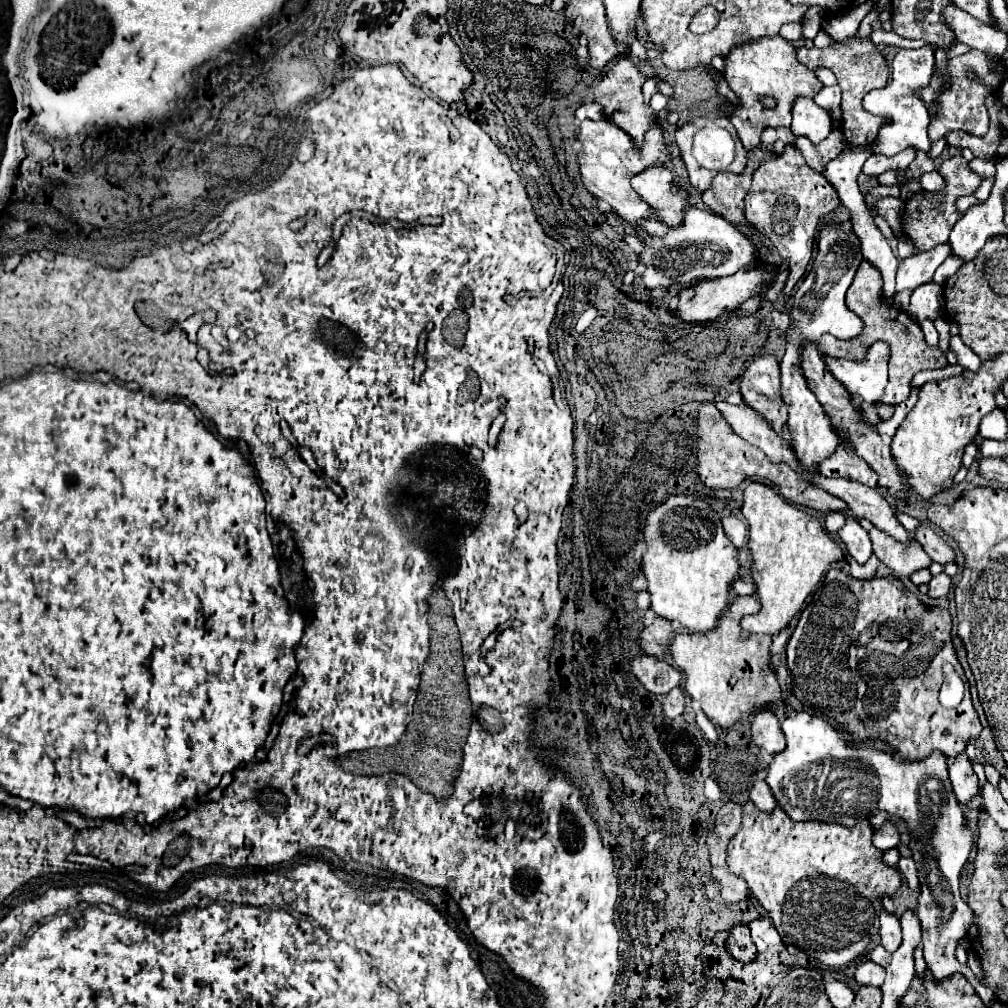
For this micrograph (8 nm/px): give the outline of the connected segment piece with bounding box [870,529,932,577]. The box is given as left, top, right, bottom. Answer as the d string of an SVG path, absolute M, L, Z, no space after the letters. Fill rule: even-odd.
M872 529L870 539L878 559L888 565L896 577L910 577L910 573L932 565L932 559L924 553L924 549L920 549L916 539L910 539L910 543L900 543L880 529Z

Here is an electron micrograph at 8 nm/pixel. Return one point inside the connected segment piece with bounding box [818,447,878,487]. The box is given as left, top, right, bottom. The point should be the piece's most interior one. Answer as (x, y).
(843, 463)

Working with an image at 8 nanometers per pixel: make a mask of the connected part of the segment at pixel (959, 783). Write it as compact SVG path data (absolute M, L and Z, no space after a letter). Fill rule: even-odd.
M952 759L950 761L950 781L954 787L954 793L960 803L968 803L970 797L978 793L978 777L972 771L970 759Z

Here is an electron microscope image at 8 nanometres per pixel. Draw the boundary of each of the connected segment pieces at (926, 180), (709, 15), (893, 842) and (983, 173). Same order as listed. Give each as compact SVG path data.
M932 171L932 173L922 175L922 177L920 177L920 183L922 183L924 191L930 191L930 193L938 193L938 191L942 191L942 189L946 187L946 183L944 183L944 179L940 177L938 171Z
M704 7L690 21L690 31L696 33L696 35L702 35L702 33L712 31L716 25L718 25L718 13L716 13L716 9Z
M886 821L886 823L874 833L874 845L876 845L878 849L884 849L884 851L888 851L888 849L892 849L892 847L898 847L898 845L900 845L900 831L896 829L896 825L890 823L890 821Z
M972 159L970 163L970 169L976 173L976 175L980 175L982 179L986 179L986 177L992 177L996 174L995 162L993 161L984 161L984 159Z

